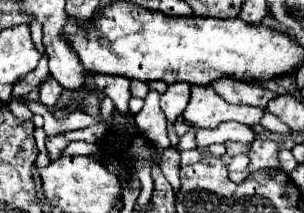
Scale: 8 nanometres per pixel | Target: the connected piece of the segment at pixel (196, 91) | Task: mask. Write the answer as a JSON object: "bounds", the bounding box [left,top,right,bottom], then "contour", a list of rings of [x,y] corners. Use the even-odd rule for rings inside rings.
{"bounds":[182,86,264,128],"contour":[[[192,86],[192,98],[182,114],[184,122],[190,122],[196,128],[216,128],[226,120],[242,122],[254,126],[262,120],[264,110],[254,106],[232,106],[226,100],[218,98],[212,88]]]}

